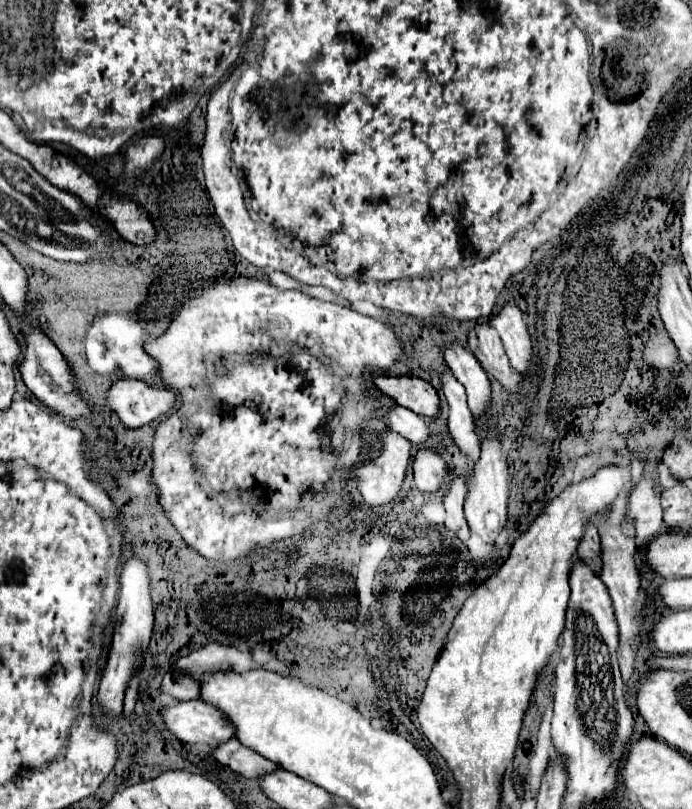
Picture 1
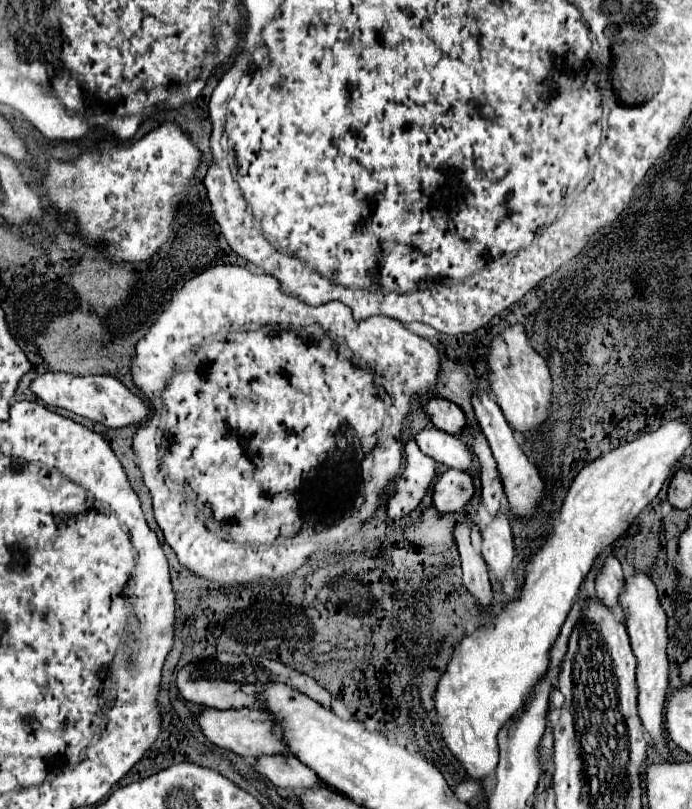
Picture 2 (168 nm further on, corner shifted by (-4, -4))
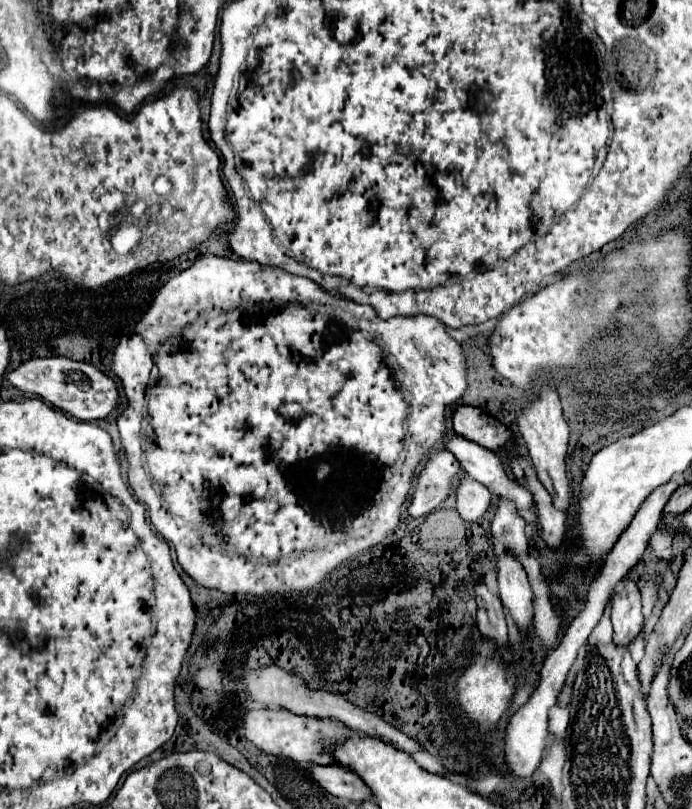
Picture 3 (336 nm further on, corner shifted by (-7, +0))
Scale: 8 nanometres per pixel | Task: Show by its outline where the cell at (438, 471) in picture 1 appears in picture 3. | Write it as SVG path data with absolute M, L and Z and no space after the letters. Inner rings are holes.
M462 477L460 485L456 489L456 509L462 519L466 521L478 521L490 507L492 495L490 491L474 481L472 477Z

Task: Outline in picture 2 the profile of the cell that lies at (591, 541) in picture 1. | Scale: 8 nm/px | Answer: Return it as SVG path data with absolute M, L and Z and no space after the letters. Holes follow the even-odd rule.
M605 557L601 561L601 569L595 575L595 591L597 597L609 607L609 609L617 609L615 613L619 617L623 617L623 613L619 611L619 603L617 597L623 589L623 571L621 571L621 563L617 563L615 557Z

